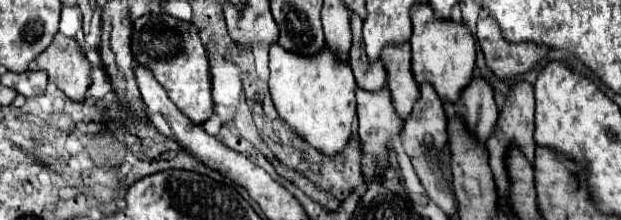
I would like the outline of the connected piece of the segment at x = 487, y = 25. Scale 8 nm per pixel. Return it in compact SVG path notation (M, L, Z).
M492 18L478 20L476 38L484 52L488 70L494 72L494 76L500 80L518 78L530 72L548 54L546 46L542 48L538 44L508 44Z

